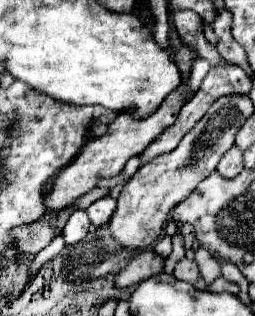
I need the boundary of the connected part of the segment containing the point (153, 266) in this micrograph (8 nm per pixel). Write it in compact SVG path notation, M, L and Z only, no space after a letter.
M153 250L141 252L115 276L115 288L117 290L127 290L131 286L137 286L143 280L147 280L155 274L161 274L163 264L165 264L165 260L159 258Z

